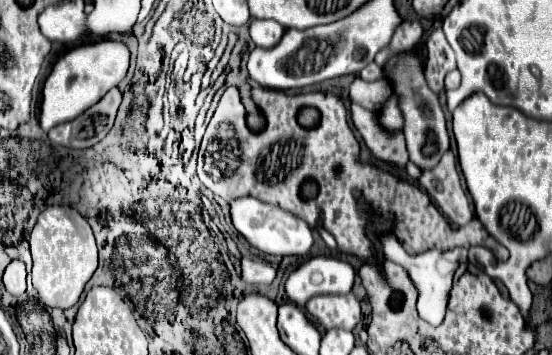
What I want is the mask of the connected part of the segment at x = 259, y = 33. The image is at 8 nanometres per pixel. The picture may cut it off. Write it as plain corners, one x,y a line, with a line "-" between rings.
252,20
250,24
250,36
256,46
260,48
272,48
280,42
284,36
284,26
280,26
274,20

